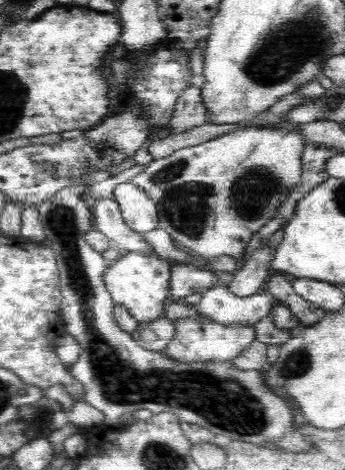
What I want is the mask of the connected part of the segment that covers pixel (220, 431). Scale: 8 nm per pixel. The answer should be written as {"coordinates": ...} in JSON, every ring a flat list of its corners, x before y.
{"coordinates":[[96,180,91,183,77,183,74,185,69,185,64,189,58,190,54,194,54,197,51,197,48,201,38,204,35,206,35,208,39,211,40,219,44,228,44,235,46,236,46,239,51,242,50,248,53,249,53,252,55,253,56,263,58,264,58,270,60,271,60,285,63,298,63,304,60,309,60,316,63,322,63,331,64,333,69,333,71,336,75,337,75,339,77,339,77,343,81,345,81,354,77,356,77,362,74,362,73,366,70,367,70,372,77,380,79,380,79,382,82,382,84,389,86,390,84,400,104,414,103,424,107,426,119,426,120,424,127,424,126,417,130,412,147,408,147,410,151,410,151,412,154,414,170,412,183,423,187,422,189,424,195,424,210,430,214,434,223,435,227,439,233,441,250,442,251,444,256,445,269,445,269,442,275,442,277,449,283,449,283,451,293,451,295,453,300,453,301,451,310,451,311,449,314,449,312,442,308,442,308,440,300,432,297,432,296,428,294,428,294,412,291,410,289,403,287,403,283,397,275,395,275,393,271,391,271,388,269,388,265,382,263,382,262,371,257,369,237,369,237,367,235,367,235,363,230,360,221,362,201,361,200,363,173,361,171,357,167,357,167,353,165,353,164,350,145,350,143,347,141,347,141,345,139,345,139,342,137,342,137,340,135,340,130,335,129,332,125,332,118,327,118,324,115,322,113,316,113,308,115,307,115,303,113,303,113,298,105,286,103,274,105,274,107,266,111,266,111,264,113,264,117,258,121,258,125,252,120,249,118,251,115,250,115,252,111,254,111,258,109,258,109,252,107,252,107,256,103,258,103,254,95,251,94,248,85,240,85,232,89,232,89,228,93,228,94,224,92,221,92,209,89,209,89,206,87,206,87,204,85,204,83,201,83,194,85,194,85,192,91,188,92,183,95,182]]}

